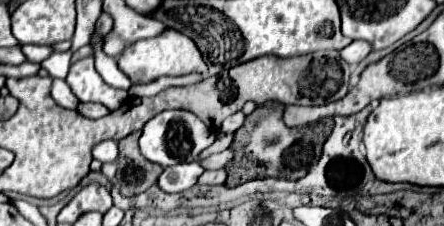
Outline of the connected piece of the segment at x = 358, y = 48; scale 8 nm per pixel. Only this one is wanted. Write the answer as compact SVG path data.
M354 40L352 44L348 44L346 48L340 50L340 56L342 56L348 64L356 66L358 62L362 62L362 60L370 54L370 50L372 50L372 46L370 46L368 42L364 42L364 40Z

